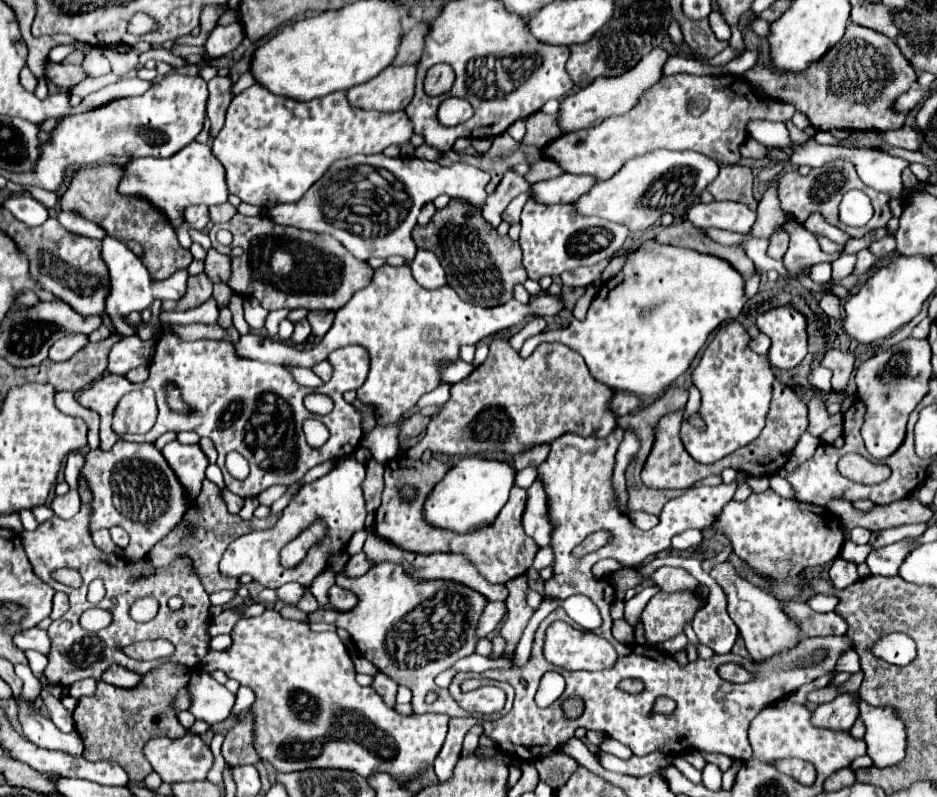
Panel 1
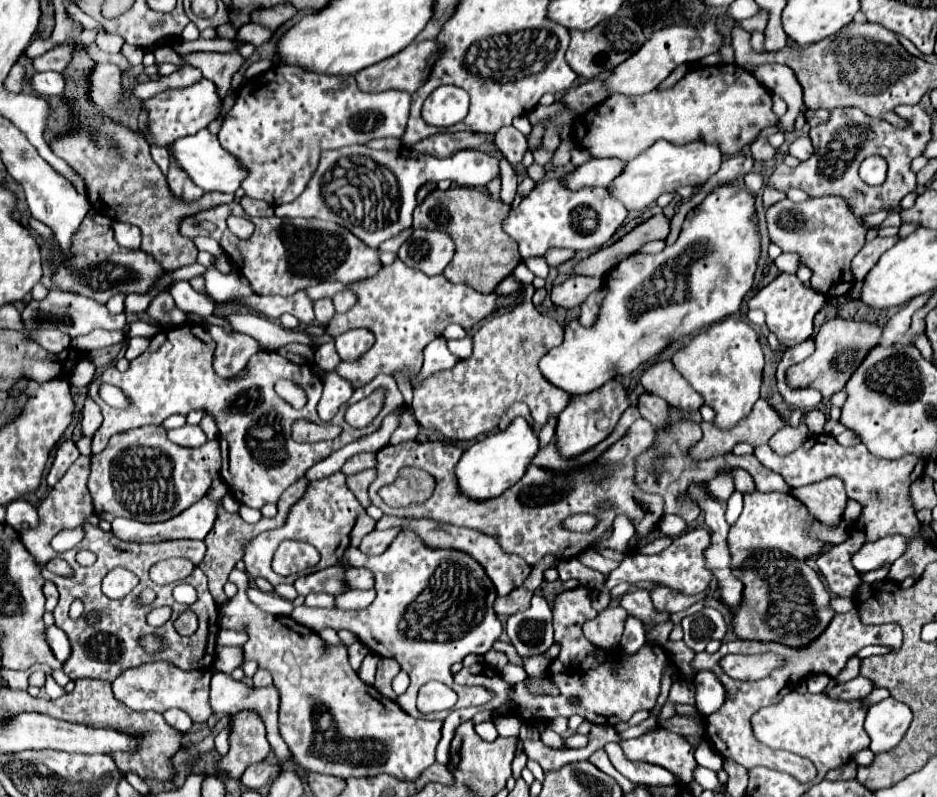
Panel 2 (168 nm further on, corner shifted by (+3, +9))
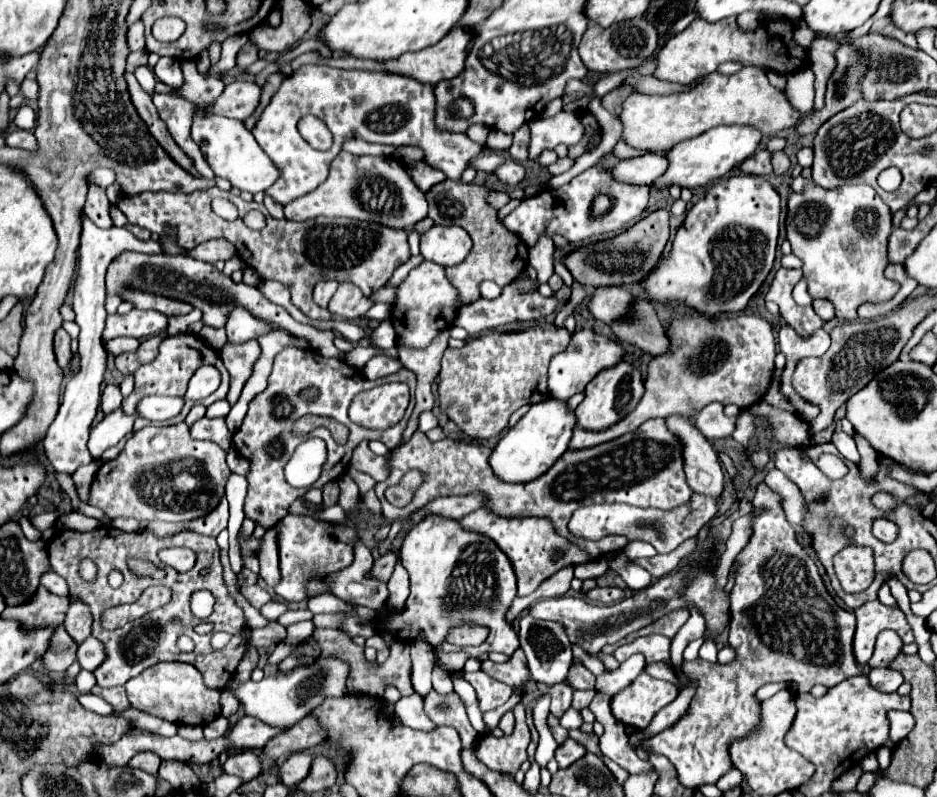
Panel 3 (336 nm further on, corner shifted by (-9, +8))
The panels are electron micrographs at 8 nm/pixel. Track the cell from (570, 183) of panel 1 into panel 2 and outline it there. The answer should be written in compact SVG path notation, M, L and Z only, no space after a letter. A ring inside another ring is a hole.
M591 159L563 175L563 183L571 191L579 191L583 187L607 187L623 167L625 163L619 159Z

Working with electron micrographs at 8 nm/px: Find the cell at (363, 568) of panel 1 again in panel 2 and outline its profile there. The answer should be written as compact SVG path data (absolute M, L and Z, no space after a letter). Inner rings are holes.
M387 529L387 531L371 531L363 537L361 545L359 545L359 551L365 553L365 555L381 555L389 543L397 537L399 529Z

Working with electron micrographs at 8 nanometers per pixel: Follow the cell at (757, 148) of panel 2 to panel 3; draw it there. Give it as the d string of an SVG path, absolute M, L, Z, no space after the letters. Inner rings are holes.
M783 150L773 152L773 170L775 170L775 174L779 174L779 176L785 174L789 170L789 166L791 166L791 162L789 162L789 158Z

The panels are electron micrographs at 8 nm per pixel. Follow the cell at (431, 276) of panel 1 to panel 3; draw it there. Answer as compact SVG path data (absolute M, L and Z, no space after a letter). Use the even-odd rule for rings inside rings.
M433 226L421 234L421 254L441 266L457 266L471 250L471 238L461 226Z

